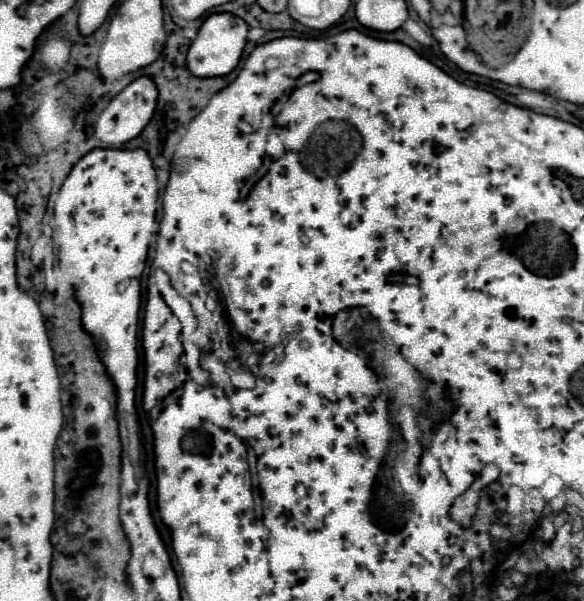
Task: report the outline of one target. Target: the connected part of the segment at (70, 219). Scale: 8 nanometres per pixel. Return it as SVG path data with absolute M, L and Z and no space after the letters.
M92 149L72 167L54 205L52 237L56 245L60 245L58 265L72 279L76 299L82 307L82 325L96 341L100 359L114 381L116 393L134 393L136 385L138 311L142 308L140 275L146 265L152 233L158 231L160 207L156 171L144 149Z

